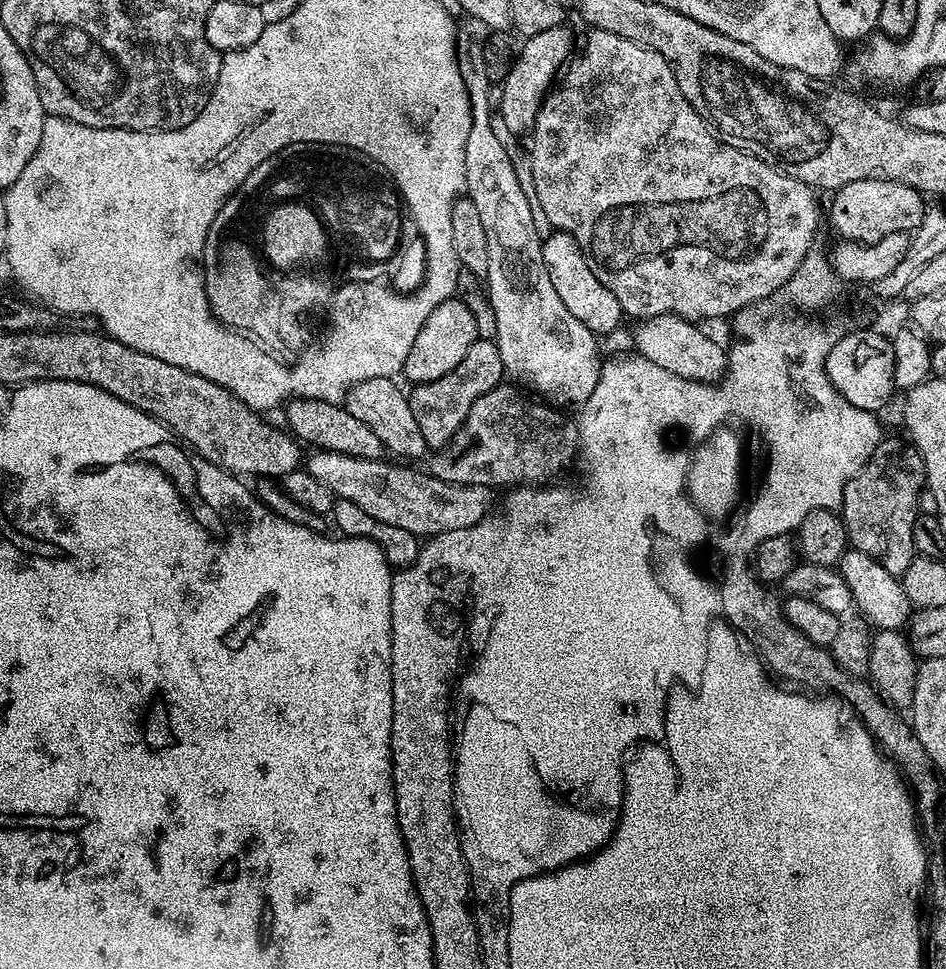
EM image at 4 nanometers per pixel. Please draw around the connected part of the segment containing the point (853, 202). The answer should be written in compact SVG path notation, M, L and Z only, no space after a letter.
M859 180L835 189L832 200L832 224L848 242L877 244L886 234L911 233L926 218L925 197L919 191L897 180Z

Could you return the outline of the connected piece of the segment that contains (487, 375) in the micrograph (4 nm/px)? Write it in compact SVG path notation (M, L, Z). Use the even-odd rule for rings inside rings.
M477 338L466 350L466 358L450 370L450 374L442 374L442 378L434 378L432 382L415 385L407 393L408 405L414 414L414 422L418 422L418 430L422 430L422 438L429 449L439 450L446 445L446 436L454 437L459 431L458 420L470 414L470 406L482 398L490 390L494 390L505 379L502 354L498 350L495 339Z

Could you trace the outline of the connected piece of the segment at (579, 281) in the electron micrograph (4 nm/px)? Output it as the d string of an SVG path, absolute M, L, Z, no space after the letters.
M554 230L542 243L542 258L548 267L550 282L554 282L554 290L558 290L558 298L562 298L566 310L570 310L570 314L597 337L604 338L607 332L614 331L622 321L618 298L614 298L612 291L596 277L576 239L568 232Z

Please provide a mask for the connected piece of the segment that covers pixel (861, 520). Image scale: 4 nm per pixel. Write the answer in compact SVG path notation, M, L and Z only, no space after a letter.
M881 439L880 445L876 447L860 475L844 487L842 505L847 543L853 549L865 552L867 556L873 556L878 563L886 566L886 570L890 570L892 576L897 578L903 577L904 571L910 566L912 557L917 555L914 524L922 508L920 507L920 491L923 493L926 488L924 460L920 457L920 451L916 449L915 444L907 439L904 440Z

